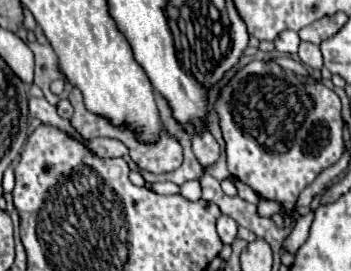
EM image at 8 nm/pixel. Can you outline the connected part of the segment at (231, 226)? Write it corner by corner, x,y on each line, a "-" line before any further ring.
222,215
218,219
218,235
220,235
222,243
228,243
230,245
236,239
236,229
238,229
238,225
236,225
234,219
230,219
226,215

